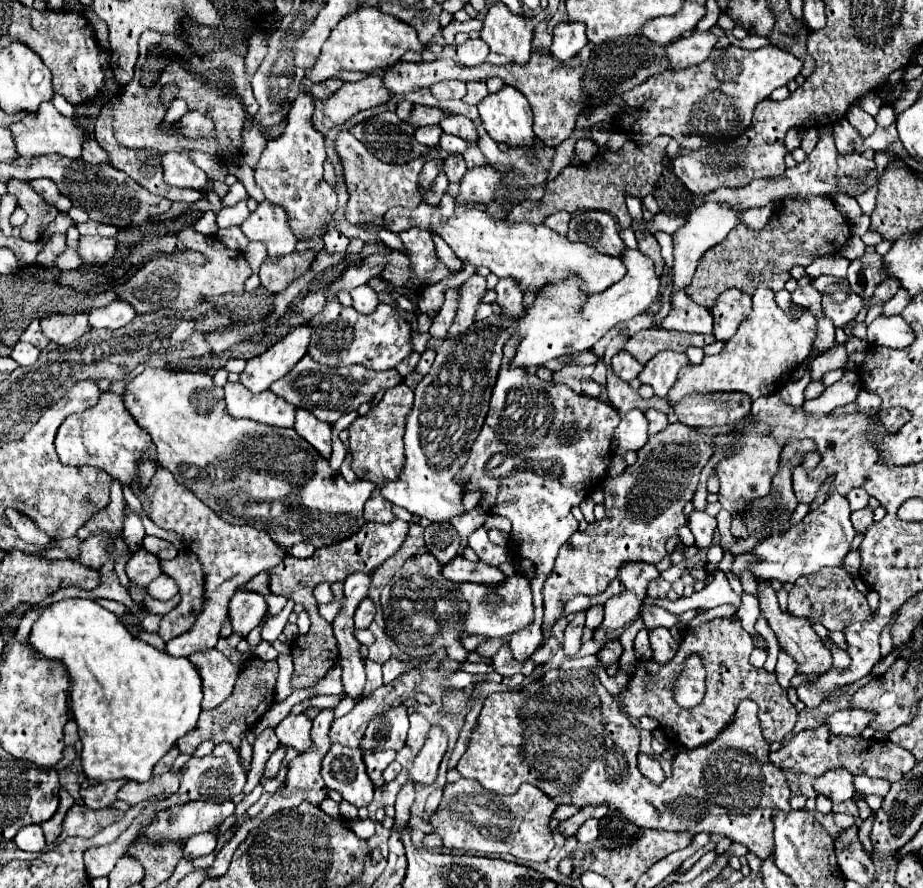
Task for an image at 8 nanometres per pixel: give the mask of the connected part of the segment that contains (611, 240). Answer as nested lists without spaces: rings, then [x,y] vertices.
[[[586,210],[574,214],[570,220],[568,238],[576,242],[584,242],[598,252],[610,250],[608,254],[618,256],[624,250],[624,242],[618,236],[618,226],[612,214],[600,210]]]

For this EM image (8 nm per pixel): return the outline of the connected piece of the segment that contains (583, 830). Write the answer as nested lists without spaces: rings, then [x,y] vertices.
[[[598,820],[584,822],[576,834],[582,834],[582,844],[592,844],[594,840],[598,840]]]

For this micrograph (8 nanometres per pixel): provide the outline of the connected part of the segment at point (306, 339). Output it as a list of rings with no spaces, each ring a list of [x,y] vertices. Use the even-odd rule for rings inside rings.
[[[302,324],[300,328],[292,330],[276,344],[272,344],[264,354],[254,356],[246,362],[246,370],[242,372],[240,382],[250,392],[268,390],[272,382],[288,374],[292,366],[306,354],[312,336],[312,326]]]

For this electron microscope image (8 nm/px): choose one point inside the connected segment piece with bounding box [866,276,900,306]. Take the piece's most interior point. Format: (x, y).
(888, 288)

